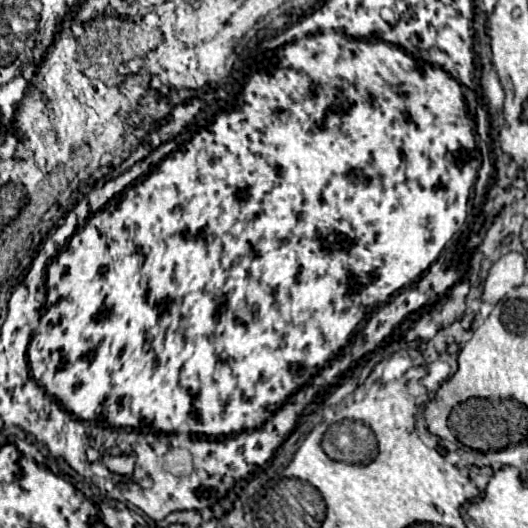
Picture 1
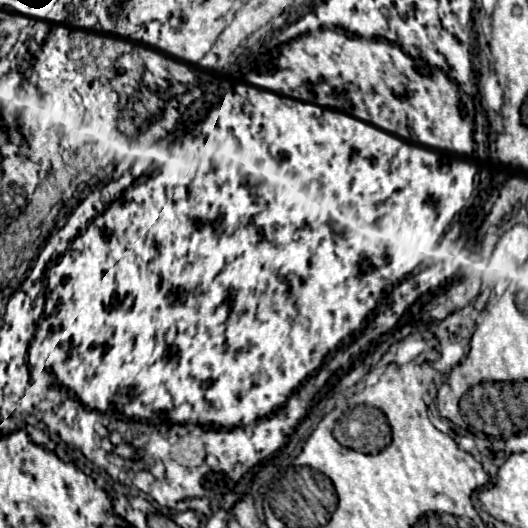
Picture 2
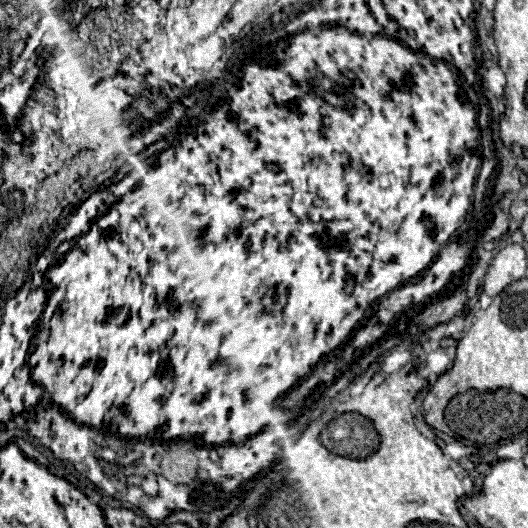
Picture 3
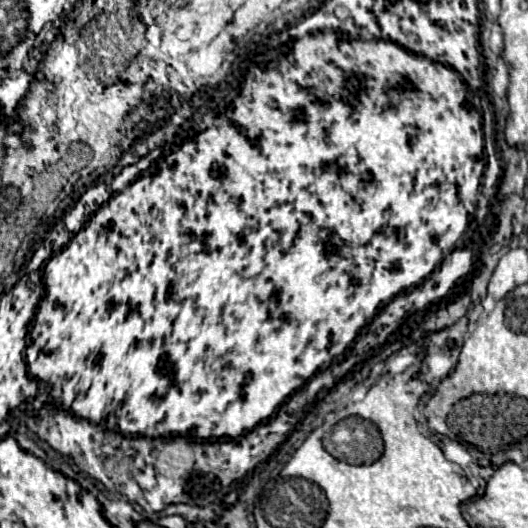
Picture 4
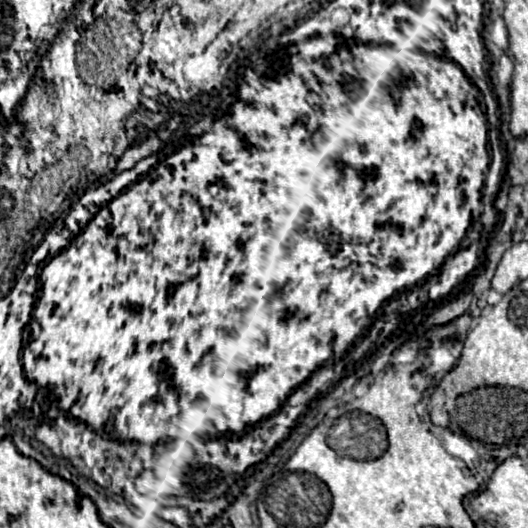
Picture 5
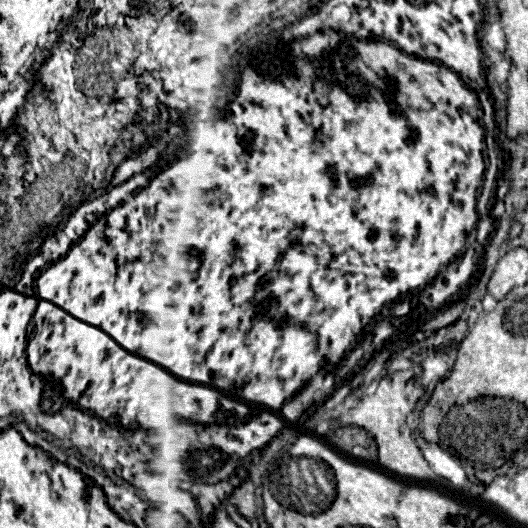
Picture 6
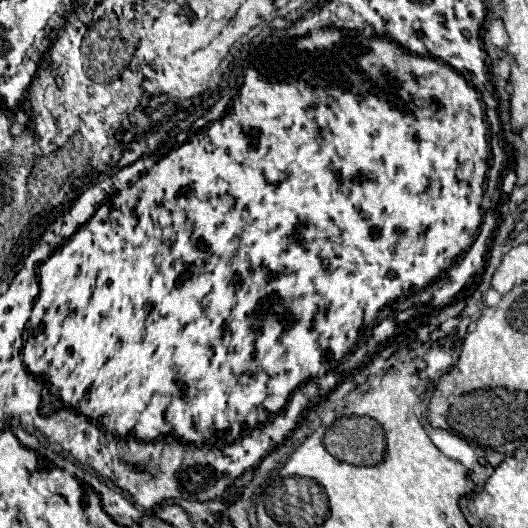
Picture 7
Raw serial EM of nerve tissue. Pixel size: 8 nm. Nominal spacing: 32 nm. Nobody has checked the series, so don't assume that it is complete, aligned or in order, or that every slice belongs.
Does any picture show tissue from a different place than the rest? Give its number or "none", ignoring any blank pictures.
none

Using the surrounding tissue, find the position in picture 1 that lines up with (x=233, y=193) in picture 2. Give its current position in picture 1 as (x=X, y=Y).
(x=222, y=206)

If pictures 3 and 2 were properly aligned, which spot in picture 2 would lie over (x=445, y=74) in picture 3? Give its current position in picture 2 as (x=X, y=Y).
(x=445, y=82)

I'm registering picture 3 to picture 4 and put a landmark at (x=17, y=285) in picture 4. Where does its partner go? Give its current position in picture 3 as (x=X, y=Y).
(x=20, y=290)

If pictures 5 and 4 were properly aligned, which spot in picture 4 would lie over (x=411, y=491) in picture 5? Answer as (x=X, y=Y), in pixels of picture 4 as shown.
(x=408, y=495)

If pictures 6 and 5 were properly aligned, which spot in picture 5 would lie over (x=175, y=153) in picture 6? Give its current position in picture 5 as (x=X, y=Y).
(x=177, y=141)

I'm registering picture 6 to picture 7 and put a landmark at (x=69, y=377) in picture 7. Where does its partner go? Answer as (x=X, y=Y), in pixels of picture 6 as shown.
(x=72, y=374)

